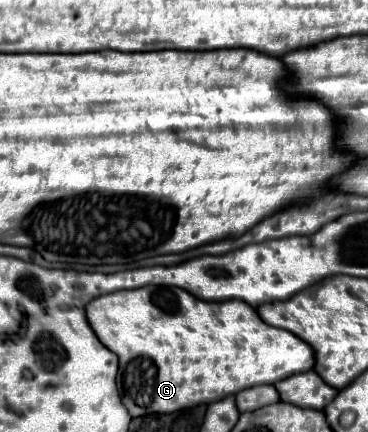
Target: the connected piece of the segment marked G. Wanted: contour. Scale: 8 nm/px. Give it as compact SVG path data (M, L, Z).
M143 286L143 288L135 288L135 290L119 290L119 292L111 292L105 296L99 296L95 300L91 300L87 304L87 320L93 328L93 332L97 334L97 338L119 356L119 374L117 374L117 386L121 390L121 398L123 404L127 406L127 410L131 412L131 416L143 416L143 414L169 414L169 412L177 412L177 410L187 410L199 404L211 404L217 402L225 396L237 394L245 388L257 386L257 384L277 384L279 380L285 380L293 374L299 372L307 372L313 368L313 350L307 342L301 342L301 338L295 338L295 334L289 334L287 330L281 328L273 328L269 324L265 324L261 320L261 316L257 314L257 310L245 302L239 300L227 300L227 302L205 302L195 298L193 294L181 290L181 288L163 288L163 286Z

